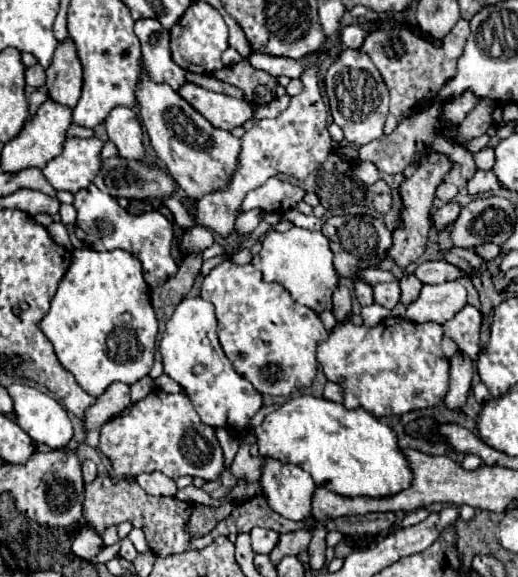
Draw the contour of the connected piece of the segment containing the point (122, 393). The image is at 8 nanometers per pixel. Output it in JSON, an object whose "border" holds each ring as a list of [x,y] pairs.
{"border":[[[113,382],[99,398],[97,404],[89,406],[89,412],[85,412],[83,428],[85,428],[85,442],[93,448],[99,444],[99,430],[101,426],[111,420],[115,414],[123,412],[131,404],[129,386],[123,382]]]}

